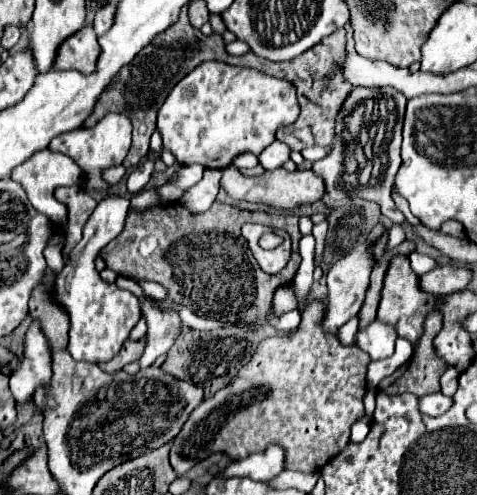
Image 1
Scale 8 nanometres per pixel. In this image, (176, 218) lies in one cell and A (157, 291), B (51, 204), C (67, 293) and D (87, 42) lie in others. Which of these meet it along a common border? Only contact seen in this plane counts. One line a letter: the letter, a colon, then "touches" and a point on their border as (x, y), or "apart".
A: touches (156, 282)
B: apart
C: touches (117, 234)
D: apart

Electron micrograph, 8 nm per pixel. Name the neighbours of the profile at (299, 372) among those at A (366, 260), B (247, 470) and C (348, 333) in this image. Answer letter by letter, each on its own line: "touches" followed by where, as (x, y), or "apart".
A: touches (323, 320)
B: touches (264, 449)
C: touches (342, 343)

